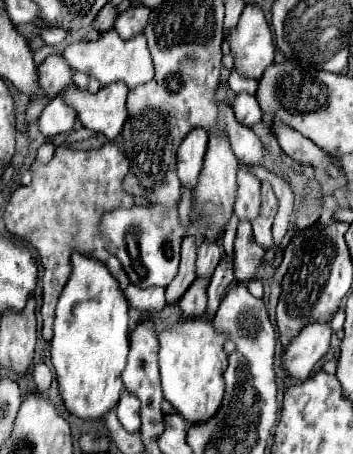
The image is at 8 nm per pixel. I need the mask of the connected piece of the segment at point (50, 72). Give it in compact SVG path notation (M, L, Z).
M49 55L41 65L39 65L39 83L45 95L51 99L55 97L61 89L71 85L73 81L73 69L67 65L67 61L61 55Z

